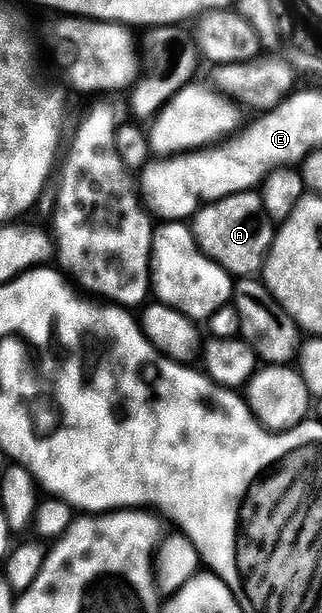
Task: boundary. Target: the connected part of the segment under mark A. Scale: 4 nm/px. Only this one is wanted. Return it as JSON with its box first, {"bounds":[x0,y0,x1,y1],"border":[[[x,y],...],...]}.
{"bounds":[191,191,275,279],"border":[[[257,191],[236,193],[208,202],[197,210],[191,228],[197,246],[234,279],[256,278],[264,270],[265,258],[275,236],[275,222],[267,215],[261,194]]]}

